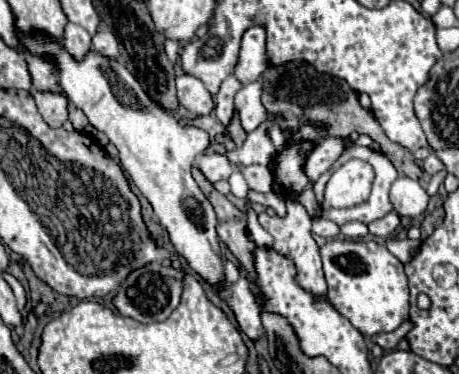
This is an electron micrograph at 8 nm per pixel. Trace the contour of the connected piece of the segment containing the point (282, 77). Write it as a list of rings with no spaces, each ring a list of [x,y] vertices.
[[[292,62],[286,68],[268,66],[262,76],[262,82],[264,82],[264,94],[262,94],[264,108],[268,108],[272,114],[284,116],[286,128],[296,128],[304,120],[314,120],[314,122],[330,124],[328,136],[350,136],[350,132],[358,130],[360,134],[368,134],[374,142],[380,144],[382,154],[386,154],[390,158],[390,162],[394,164],[398,174],[414,178],[414,180],[418,180],[422,176],[422,170],[420,170],[420,166],[416,166],[414,156],[400,144],[392,142],[382,132],[382,128],[374,120],[372,112],[368,112],[360,106],[358,94],[354,90],[350,90],[350,86],[344,80],[328,76],[328,74],[320,74],[310,64]]]

